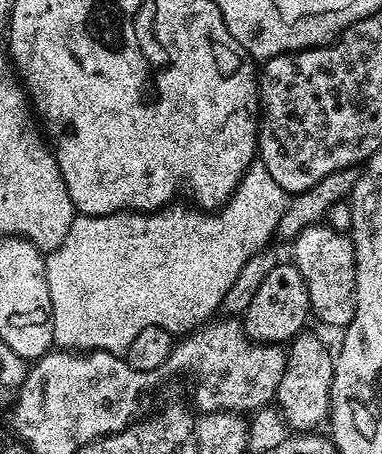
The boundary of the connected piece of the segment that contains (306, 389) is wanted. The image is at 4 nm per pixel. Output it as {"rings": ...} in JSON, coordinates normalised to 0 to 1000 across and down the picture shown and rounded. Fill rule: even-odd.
{"rings":[[[812,729],[780,733],[762,744],[751,769],[751,806],[741,819],[741,833],[730,846],[725,892],[749,923],[754,938],[772,949],[825,949],[835,934],[859,925],[866,905],[866,855],[872,852],[872,826],[877,824],[877,778],[846,762],[835,742],[822,742]]]}

